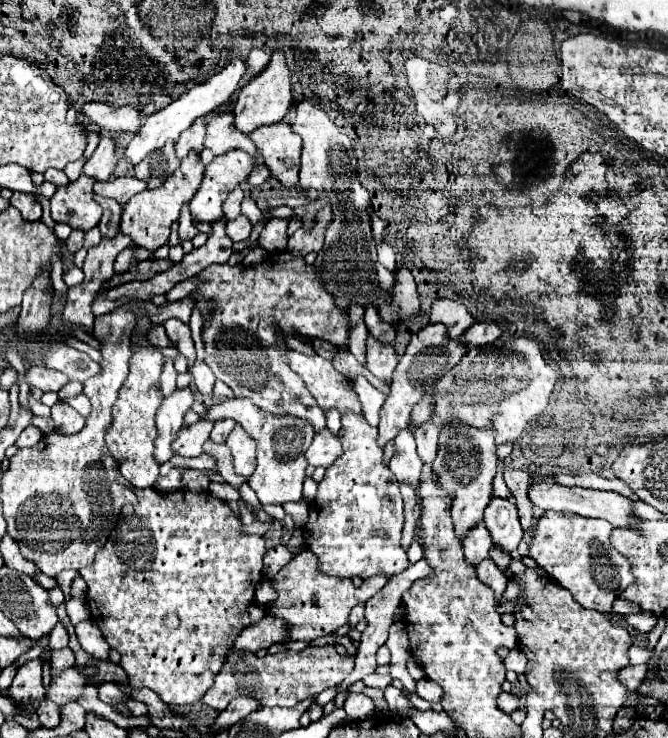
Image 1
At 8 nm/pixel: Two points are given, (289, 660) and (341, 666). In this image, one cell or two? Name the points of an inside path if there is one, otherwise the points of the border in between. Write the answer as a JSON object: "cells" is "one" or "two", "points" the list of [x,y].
{"cells":"one","points":[[291,661],[326,664]]}

